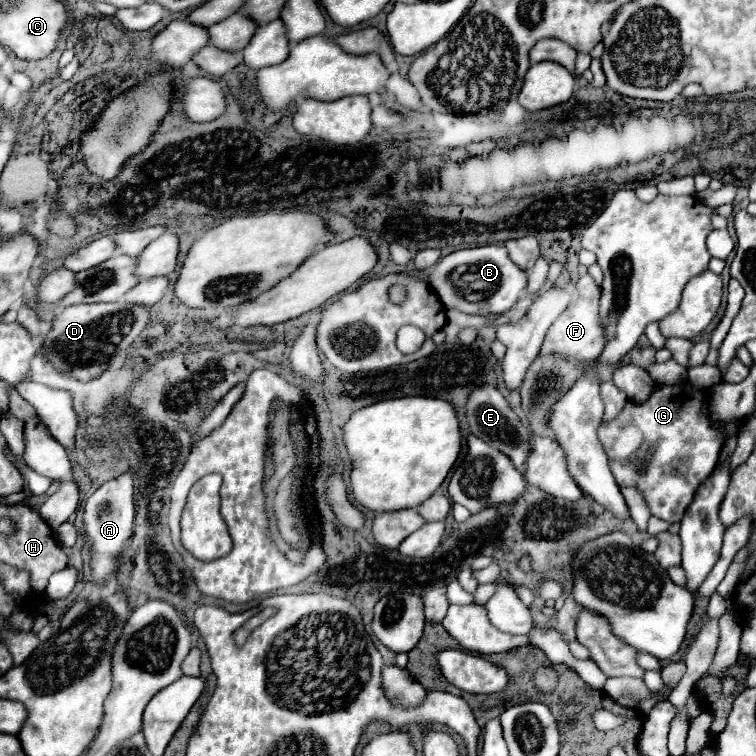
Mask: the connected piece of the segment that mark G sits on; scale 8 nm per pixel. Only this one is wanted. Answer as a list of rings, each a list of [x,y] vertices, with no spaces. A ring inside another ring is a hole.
[[[674,383],[674,385],[656,385],[652,389],[652,395],[644,403],[632,403],[626,401],[624,409],[612,419],[602,421],[598,427],[598,439],[608,455],[612,475],[622,487],[632,487],[640,491],[644,497],[650,513],[658,519],[678,523],[694,499],[696,489],[700,483],[714,471],[718,453],[726,441],[726,437],[734,435],[738,427],[738,421],[728,421],[724,427],[718,425],[714,419],[710,419],[708,411],[708,393],[694,387],[692,383]]]

